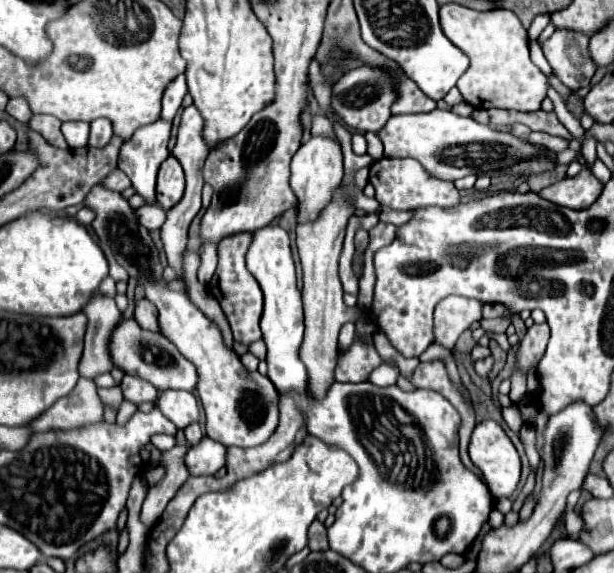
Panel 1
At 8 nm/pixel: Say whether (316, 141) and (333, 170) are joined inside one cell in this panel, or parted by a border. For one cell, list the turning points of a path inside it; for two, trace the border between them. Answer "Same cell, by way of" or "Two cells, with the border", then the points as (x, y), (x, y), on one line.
Same cell, by way of (320, 155)

